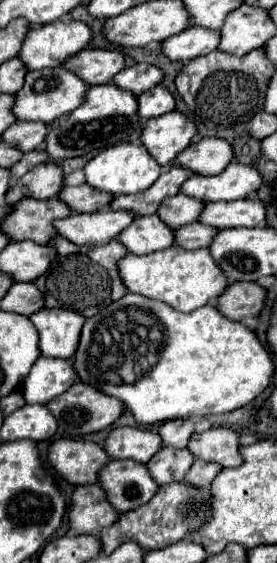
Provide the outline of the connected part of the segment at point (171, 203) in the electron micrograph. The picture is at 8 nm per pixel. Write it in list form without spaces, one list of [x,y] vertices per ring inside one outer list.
[[[179,193],[175,197],[165,199],[157,213],[171,229],[179,229],[183,225],[195,223],[199,219],[203,207],[205,207],[203,199],[195,199],[195,197]]]

